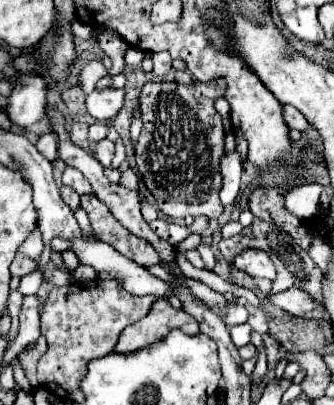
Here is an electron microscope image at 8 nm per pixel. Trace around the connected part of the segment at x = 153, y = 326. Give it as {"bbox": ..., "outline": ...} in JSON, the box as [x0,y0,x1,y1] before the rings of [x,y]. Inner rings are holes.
{"bbox":[114,299,198,353],"outline":[[[158,299],[158,301],[154,301],[154,305],[146,317],[142,317],[140,321],[136,321],[134,325],[126,327],[120,333],[120,339],[118,339],[114,351],[116,353],[138,351],[142,347],[152,345],[154,341],[160,341],[172,329],[182,329],[186,335],[196,335],[198,323],[186,311],[178,311],[168,301]]]}

